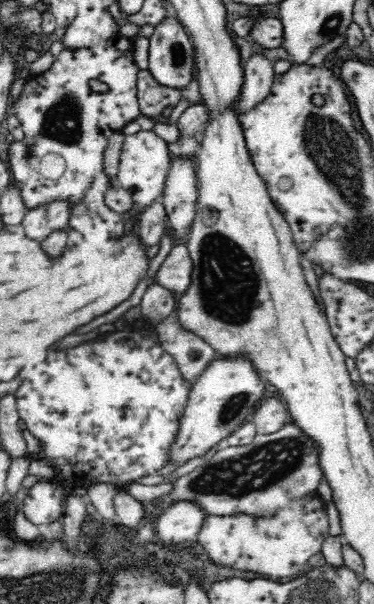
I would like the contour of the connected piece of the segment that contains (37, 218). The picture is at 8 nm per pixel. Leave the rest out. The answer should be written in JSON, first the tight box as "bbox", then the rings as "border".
{"bbox":[21,201,70,243],"border":[[[53,201],[49,204],[27,210],[21,227],[24,236],[42,243],[52,232],[69,232],[70,204]]]}

